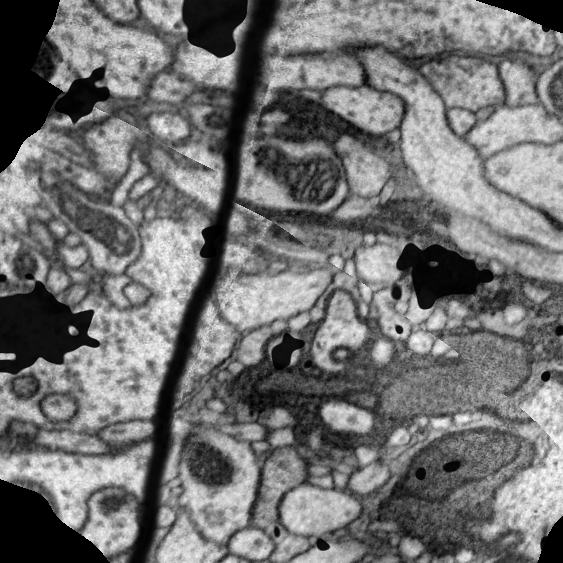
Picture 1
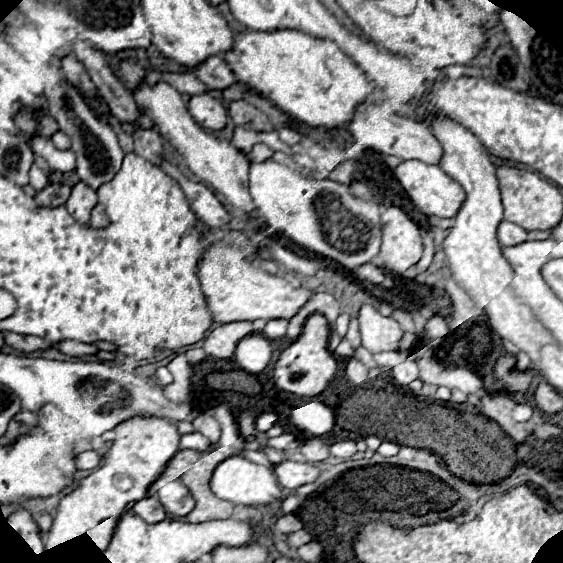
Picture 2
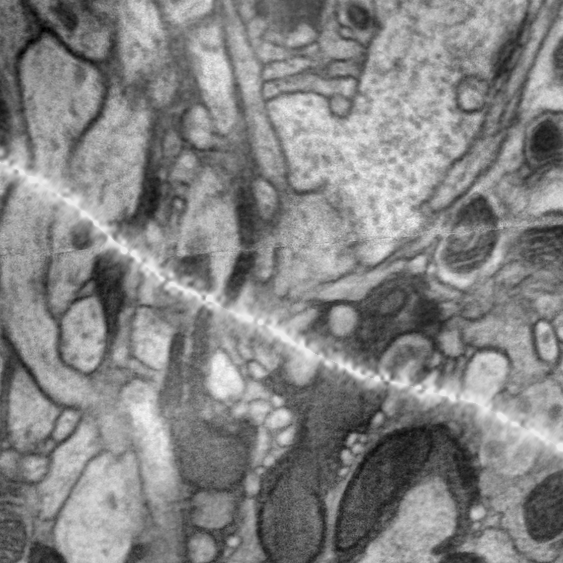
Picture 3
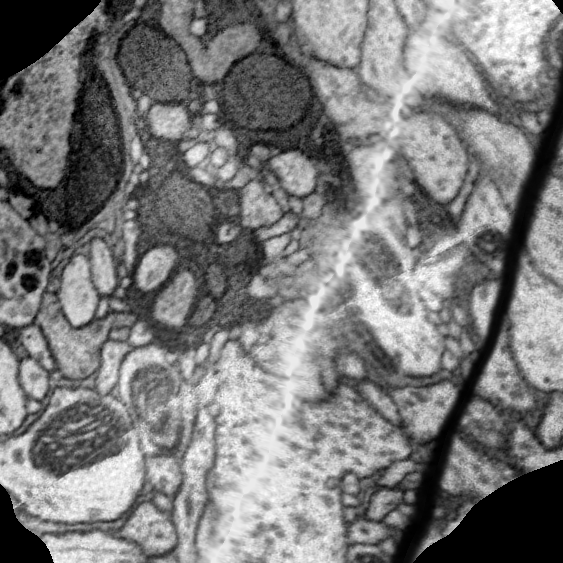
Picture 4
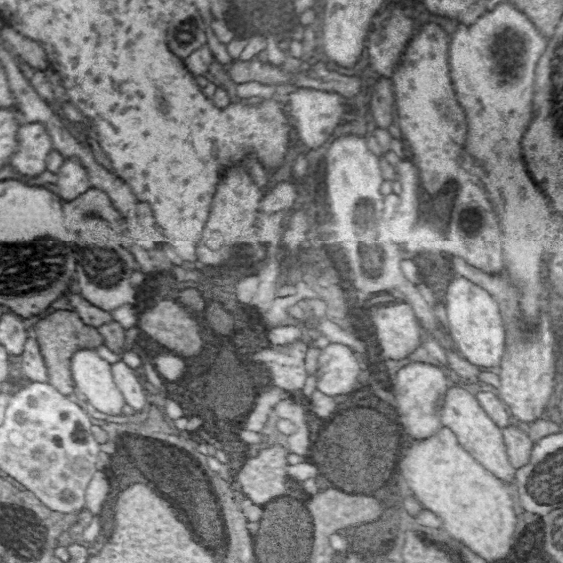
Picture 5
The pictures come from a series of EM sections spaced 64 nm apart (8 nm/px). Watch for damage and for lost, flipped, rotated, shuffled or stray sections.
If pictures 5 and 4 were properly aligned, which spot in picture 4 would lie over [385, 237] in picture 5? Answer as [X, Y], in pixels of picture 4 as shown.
[405, 276]

